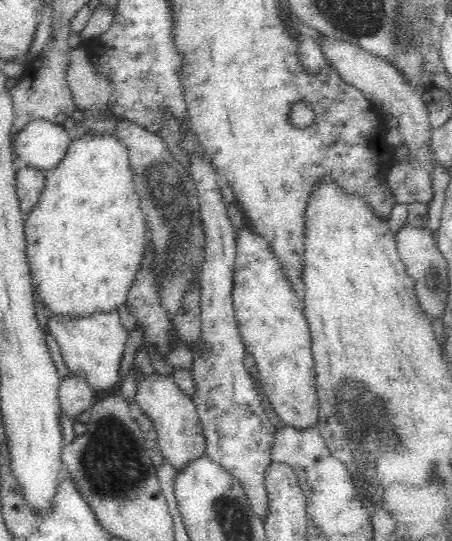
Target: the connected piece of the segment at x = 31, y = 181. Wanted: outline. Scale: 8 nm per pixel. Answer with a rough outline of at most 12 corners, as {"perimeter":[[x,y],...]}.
{"perimeter":[[17,166],[17,195],[26,214],[41,197],[46,172]]}

